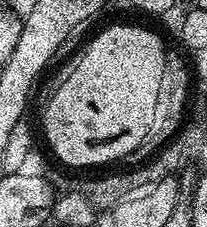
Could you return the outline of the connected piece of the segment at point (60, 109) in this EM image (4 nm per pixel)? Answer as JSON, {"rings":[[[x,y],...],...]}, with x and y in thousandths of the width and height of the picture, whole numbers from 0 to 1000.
{"rings":[[[556,101],[541,119],[517,119],[502,137],[478,137],[401,207],[401,229],[382,242],[382,264],[362,278],[362,300],[309,339],[285,366],[285,388],[246,419],[246,441],[227,454],[227,476],[208,489],[208,595],[227,608],[227,630],[246,643],[246,665],[304,718],[329,718],[343,736],[478,736],[493,718],[536,718],[551,700],[614,700],[681,639],[681,621],[705,612],[729,586],[739,551],[739,498],[758,480],[758,392],[778,392],[778,322],[797,322],[797,269],[807,264],[812,211],[787,211],[787,189],[710,119],[647,119],[633,101]]]}

